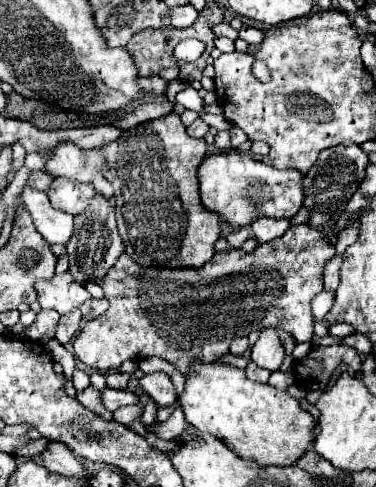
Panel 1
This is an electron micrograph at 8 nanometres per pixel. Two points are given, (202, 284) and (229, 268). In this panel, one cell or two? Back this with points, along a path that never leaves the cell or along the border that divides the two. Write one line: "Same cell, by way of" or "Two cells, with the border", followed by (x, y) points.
Same cell, by way of (213, 272)

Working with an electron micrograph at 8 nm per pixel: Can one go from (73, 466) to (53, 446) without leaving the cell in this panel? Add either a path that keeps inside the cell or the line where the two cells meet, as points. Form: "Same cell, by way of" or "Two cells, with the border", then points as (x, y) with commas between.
Same cell, by way of (64, 456)

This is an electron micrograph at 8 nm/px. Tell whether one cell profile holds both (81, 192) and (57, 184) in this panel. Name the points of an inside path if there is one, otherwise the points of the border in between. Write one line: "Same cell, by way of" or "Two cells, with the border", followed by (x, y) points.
Same cell, by way of (74, 194)

